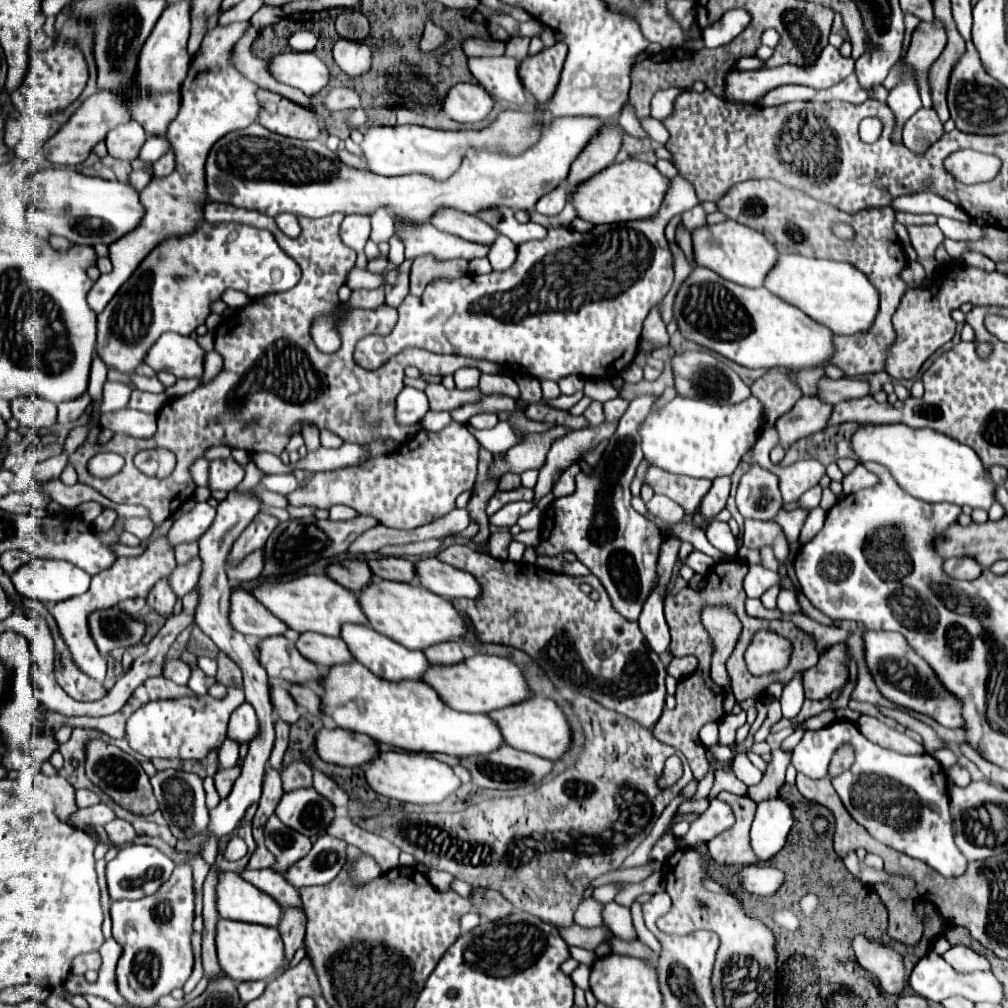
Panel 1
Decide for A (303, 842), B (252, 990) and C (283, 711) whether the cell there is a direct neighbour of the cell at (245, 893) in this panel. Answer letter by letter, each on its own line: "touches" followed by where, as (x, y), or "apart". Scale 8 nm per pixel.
A: apart
B: apart
C: apart

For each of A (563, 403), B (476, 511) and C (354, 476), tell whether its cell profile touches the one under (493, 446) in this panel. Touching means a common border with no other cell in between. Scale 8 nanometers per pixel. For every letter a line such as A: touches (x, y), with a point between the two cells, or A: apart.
A: apart
B: touches (487, 449)
C: touches (472, 435)

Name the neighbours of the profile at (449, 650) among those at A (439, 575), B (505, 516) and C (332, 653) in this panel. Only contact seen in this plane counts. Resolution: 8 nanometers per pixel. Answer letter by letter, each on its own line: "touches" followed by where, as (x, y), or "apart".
A: apart
B: apart
C: apart

